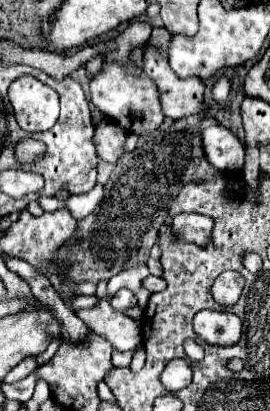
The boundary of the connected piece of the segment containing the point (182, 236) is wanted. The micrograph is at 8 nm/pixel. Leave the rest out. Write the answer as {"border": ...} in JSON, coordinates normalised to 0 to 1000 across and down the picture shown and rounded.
{"border":[[[663,521],[641,530],[641,564],[663,589],[767,594],[789,535],[744,521]]]}

